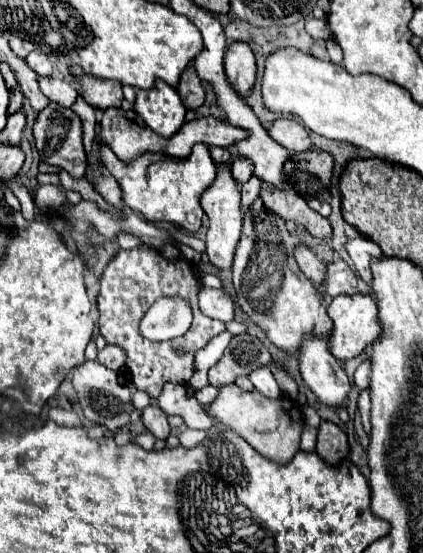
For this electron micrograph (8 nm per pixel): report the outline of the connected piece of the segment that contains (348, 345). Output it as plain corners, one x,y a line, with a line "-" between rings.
339,295
335,297
329,307
327,315
333,321
333,329
327,337
329,351
337,359
353,359
357,357
367,345
371,345
379,337
379,319
377,319
377,303
371,295

